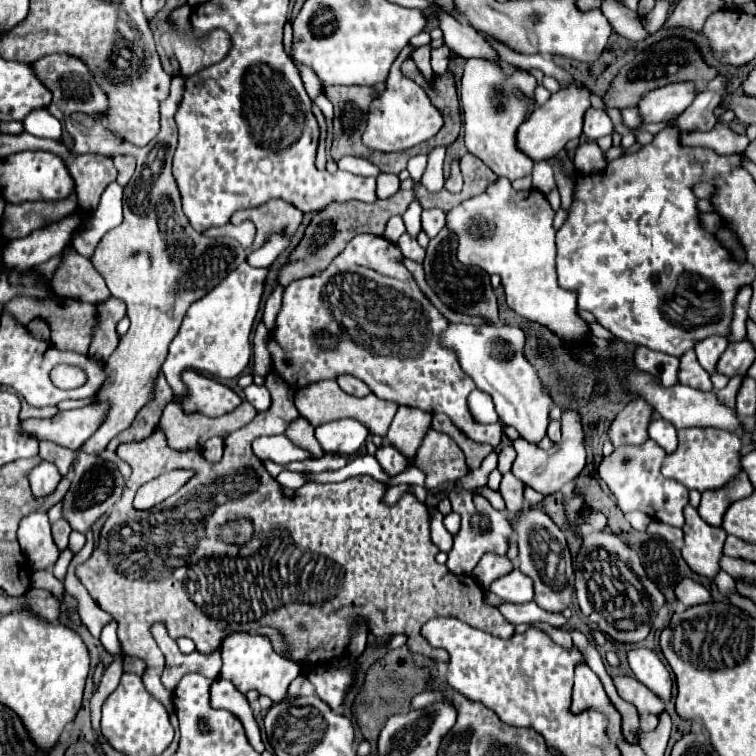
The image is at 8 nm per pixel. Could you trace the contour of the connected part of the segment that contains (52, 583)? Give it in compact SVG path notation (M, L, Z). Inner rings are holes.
M35 571L31 575L31 587L39 587L39 589L47 589L51 591L55 597L63 597L63 583L49 571Z

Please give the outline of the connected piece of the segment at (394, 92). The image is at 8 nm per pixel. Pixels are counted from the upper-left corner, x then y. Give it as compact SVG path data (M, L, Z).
M407 45L403 49L399 59L391 67L391 73L387 77L387 89L377 99L373 99L373 103L371 103L371 108L367 114L367 127L362 135L362 142L365 145L373 145L373 149L381 149L379 145L385 145L387 151L411 149L411 147L431 139L443 125L441 113L433 107L433 103L429 101L425 91L415 81L407 79L401 73L401 69L399 69L401 63L409 57L411 49L413 49L411 45Z

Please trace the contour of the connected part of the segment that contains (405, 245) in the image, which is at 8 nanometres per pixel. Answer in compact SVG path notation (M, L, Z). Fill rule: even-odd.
M409 233L401 235L401 237L397 239L397 243L395 243L395 245L401 249L401 255L403 255L403 257L407 257L407 259L411 259L411 261L421 263L421 261L425 259L425 249L423 249L423 247L419 247L417 239L415 239L415 237L411 237Z

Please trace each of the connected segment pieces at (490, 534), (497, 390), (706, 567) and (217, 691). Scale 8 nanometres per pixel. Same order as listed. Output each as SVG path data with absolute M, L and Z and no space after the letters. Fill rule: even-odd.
M455 489L455 493L449 495L449 501L453 505L453 511L461 515L461 531L455 535L455 543L447 559L447 569L451 573L469 575L485 553L489 551L499 555L507 553L507 539L513 533L513 525L503 511L493 509L491 503L483 495L475 491L465 491L465 489Z
M449 323L449 327L439 337L441 347L455 351L463 371L475 381L477 389L491 395L495 411L505 425L515 427L523 439L537 445L549 425L549 405L547 397L535 369L523 357L525 335L519 327L495 327L495 325L469 325L469 323Z
M690 504L684 509L684 517L682 530L685 533L685 545L681 549L683 559L697 575L715 579L721 569L719 559L723 557L723 543L727 539L727 533L705 523L699 517L697 509L693 509Z
M217 679L211 687L211 707L213 709L227 709L231 711L235 717L241 719L245 731L247 731L247 739L253 745L253 749L257 753L261 753L265 749L263 739L261 739L261 729L253 717L253 711L249 707L249 701L243 693L239 693L235 689L235 685L231 685L231 681L225 679Z

